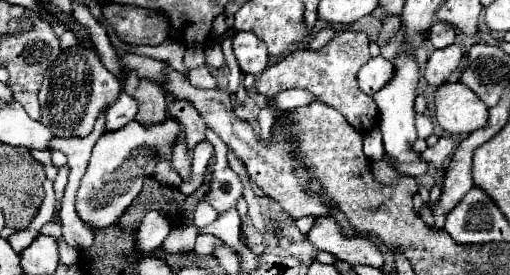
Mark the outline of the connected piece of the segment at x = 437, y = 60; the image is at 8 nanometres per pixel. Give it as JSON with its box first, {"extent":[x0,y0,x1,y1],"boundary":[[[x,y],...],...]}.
{"extent":[424,45,462,87],"boundary":[[[458,45],[436,49],[426,63],[426,71],[424,71],[426,81],[434,87],[440,87],[442,83],[446,83],[450,73],[458,67],[460,59],[462,59],[462,49]]]}

